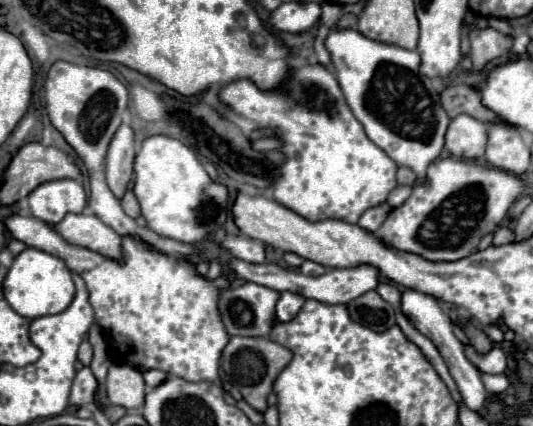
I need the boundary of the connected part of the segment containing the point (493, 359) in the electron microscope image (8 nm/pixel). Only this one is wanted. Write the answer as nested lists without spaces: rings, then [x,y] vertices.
[[[465,344],[465,356],[481,370],[487,374],[503,374],[507,370],[507,354],[505,350],[495,344],[495,348],[487,354],[477,354],[475,348],[471,348],[471,344]]]

